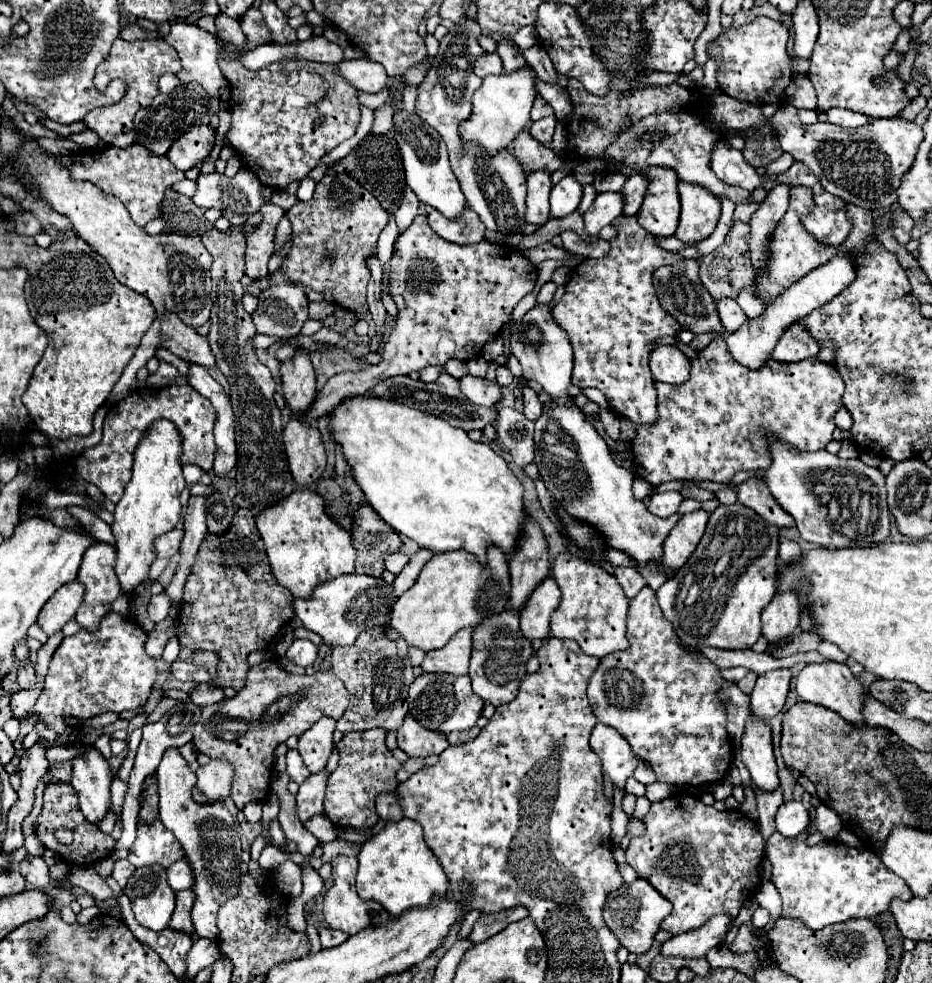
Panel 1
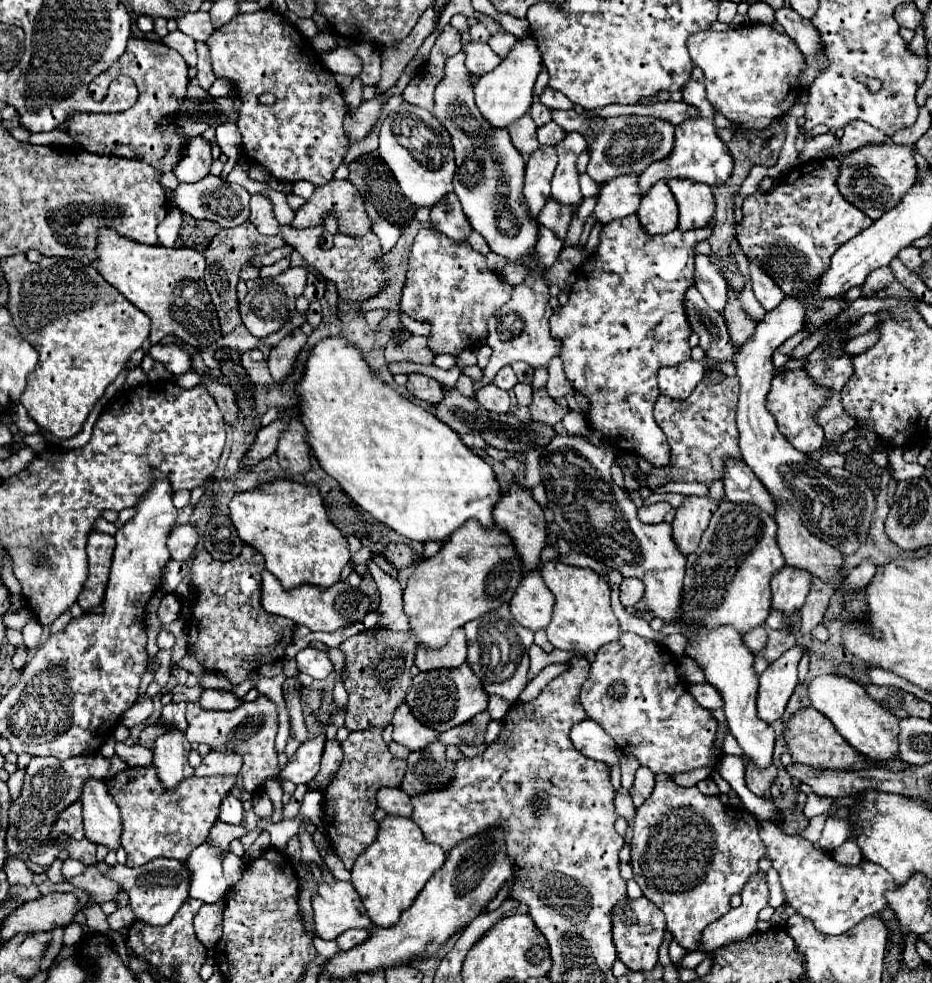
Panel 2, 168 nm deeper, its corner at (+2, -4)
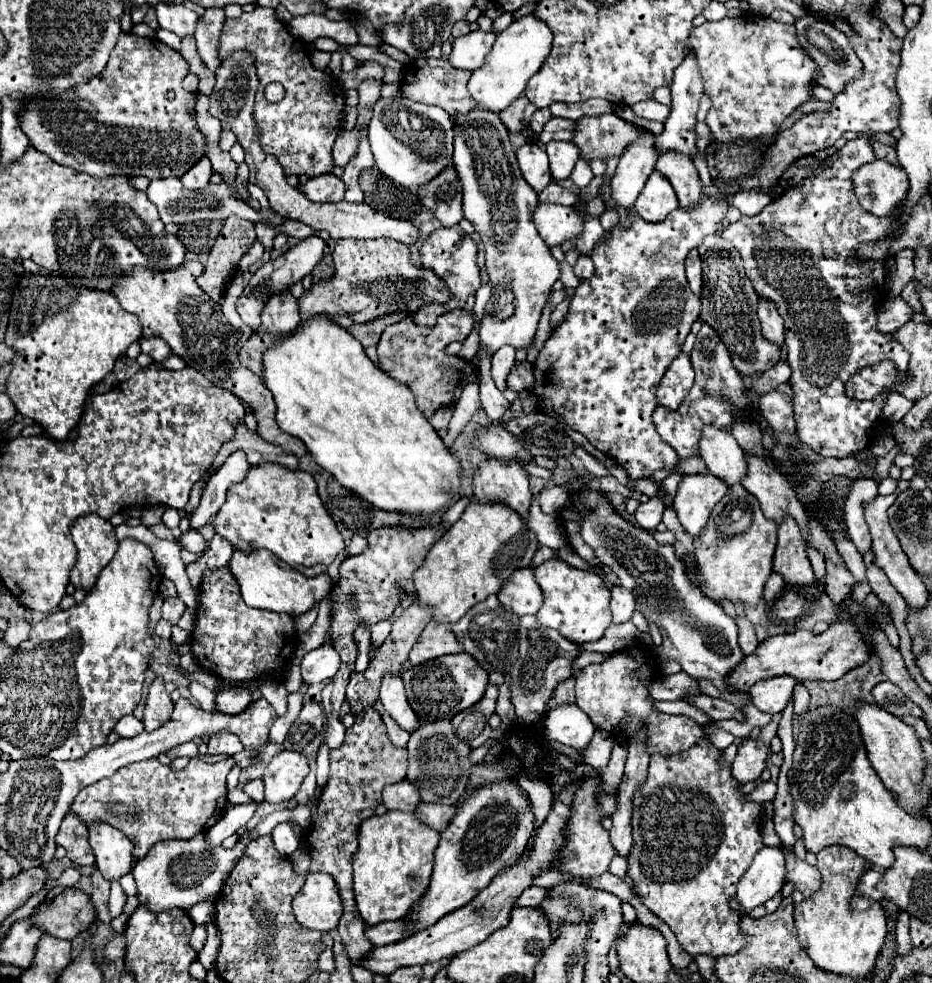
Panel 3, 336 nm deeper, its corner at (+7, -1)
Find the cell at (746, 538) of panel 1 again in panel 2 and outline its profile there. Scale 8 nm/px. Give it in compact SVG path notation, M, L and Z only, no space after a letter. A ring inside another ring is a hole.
M724 499L718 505L716 513L712 515L710 525L704 531L698 549L688 557L684 589L682 589L682 603L680 603L680 619L676 623L664 623L662 627L664 635L686 633L688 627L710 633L724 625L730 625L740 635L744 635L760 627L770 615L770 581L784 567L782 553L776 541L776 531L778 531L776 521L770 515L762 513L758 507L746 505L746 503L732 503Z

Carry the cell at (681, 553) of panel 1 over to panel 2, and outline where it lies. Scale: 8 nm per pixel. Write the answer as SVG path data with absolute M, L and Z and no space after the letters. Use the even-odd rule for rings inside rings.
M686 497L686 501L676 509L676 517L672 521L672 537L682 555L696 551L714 511L716 503L708 497Z

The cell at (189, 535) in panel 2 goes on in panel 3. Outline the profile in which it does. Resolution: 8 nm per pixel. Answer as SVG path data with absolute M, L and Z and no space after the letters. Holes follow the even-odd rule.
M191 528L187 534L181 536L179 546L185 548L185 550L189 550L189 552L203 552L207 548L207 542L205 542L205 538L197 530Z

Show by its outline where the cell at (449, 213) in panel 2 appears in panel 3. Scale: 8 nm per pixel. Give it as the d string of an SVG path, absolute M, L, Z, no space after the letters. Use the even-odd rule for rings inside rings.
M453 164L419 188L419 200L435 214L443 226L455 226L463 220L461 182Z

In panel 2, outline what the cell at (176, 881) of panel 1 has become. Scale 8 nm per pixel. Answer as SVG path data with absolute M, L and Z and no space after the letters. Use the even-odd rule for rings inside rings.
M210 845L196 847L190 857L184 861L184 867L188 871L190 879L190 897L200 899L204 903L218 901L228 885L222 875L222 859L220 849L214 849Z

